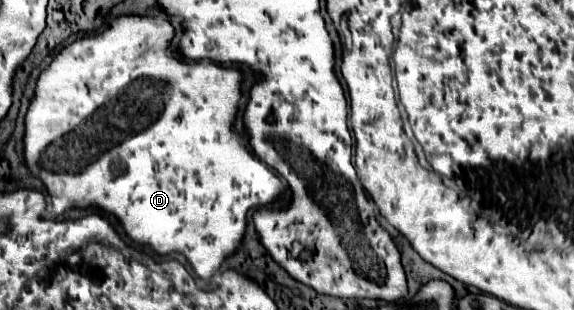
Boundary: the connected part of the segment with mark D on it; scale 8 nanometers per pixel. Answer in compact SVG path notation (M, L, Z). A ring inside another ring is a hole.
M120 16L114 24L108 26L102 34L88 36L82 40L76 40L74 44L66 46L54 60L52 64L40 74L38 84L36 84L36 98L28 108L26 114L26 136L24 136L24 158L34 176L38 176L44 182L47 208L46 219L58 220L64 214L65 204L80 204L80 206L98 206L110 214L116 214L126 230L126 234L138 242L146 244L158 254L182 254L190 260L194 266L194 274L198 280L208 282L210 276L216 272L220 262L232 254L246 228L246 212L250 208L260 208L268 202L272 202L280 190L280 178L270 172L270 168L260 162L248 146L242 146L240 134L234 130L234 116L238 110L240 102L240 84L242 84L242 74L236 68L222 68L212 62L184 62L174 58L168 52L168 44L174 36L174 30L168 20L162 18L150 18L150 16ZM108 150L116 150L112 162L108 164Z

